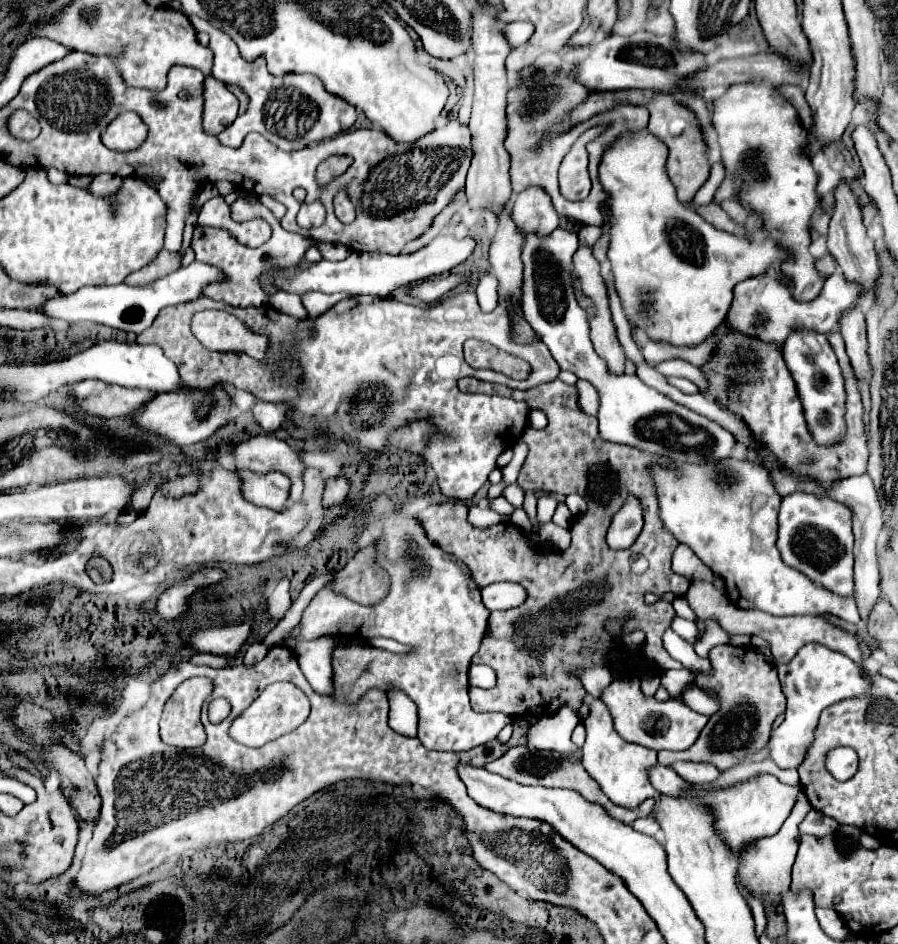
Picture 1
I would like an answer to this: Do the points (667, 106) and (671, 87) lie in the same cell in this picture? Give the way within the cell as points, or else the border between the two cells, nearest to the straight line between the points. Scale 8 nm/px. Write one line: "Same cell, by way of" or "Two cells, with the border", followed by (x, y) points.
Two cells, with the border (661, 93), (664, 95), (669, 94), (675, 97), (676, 100), (681, 100), (684, 104), (687, 104), (687, 107), (691, 108), (697, 121), (705, 130)

